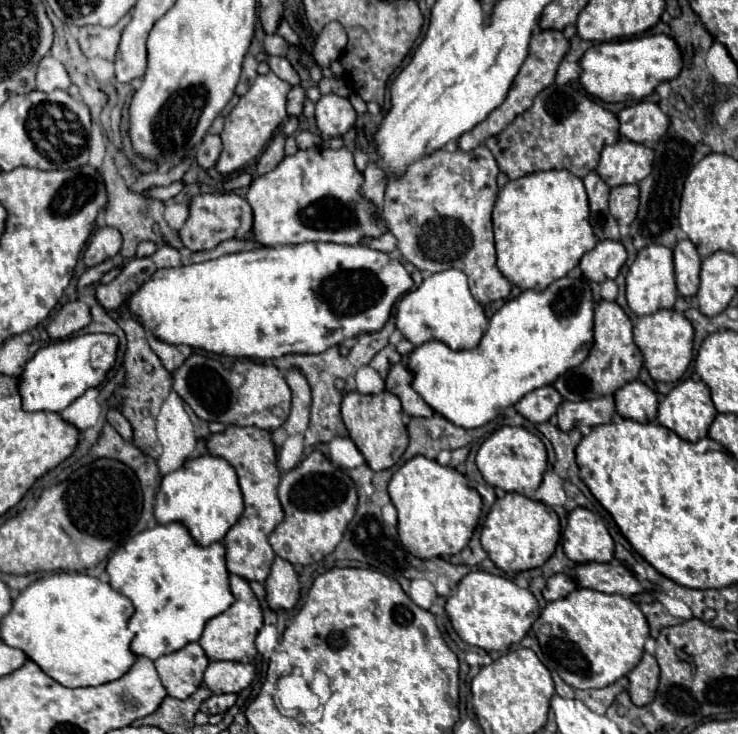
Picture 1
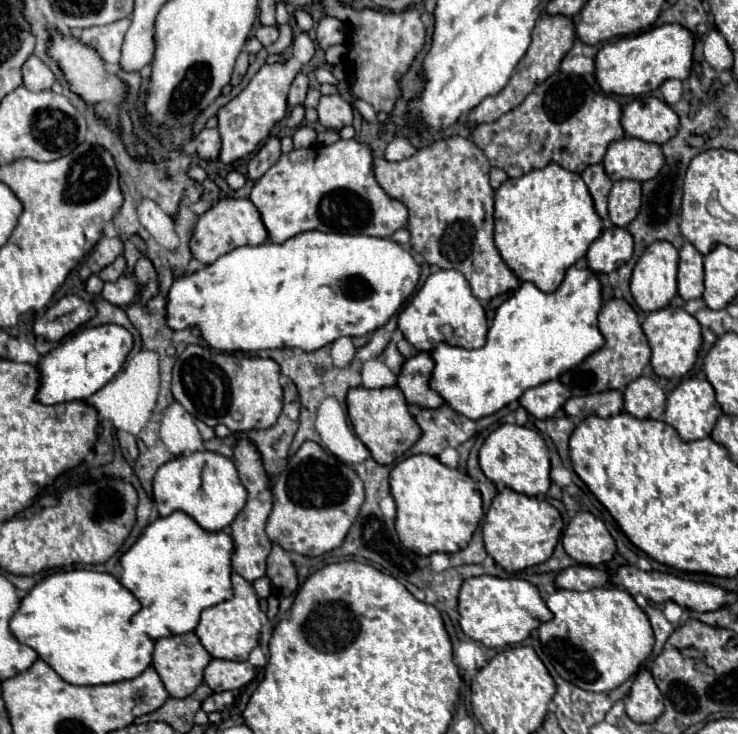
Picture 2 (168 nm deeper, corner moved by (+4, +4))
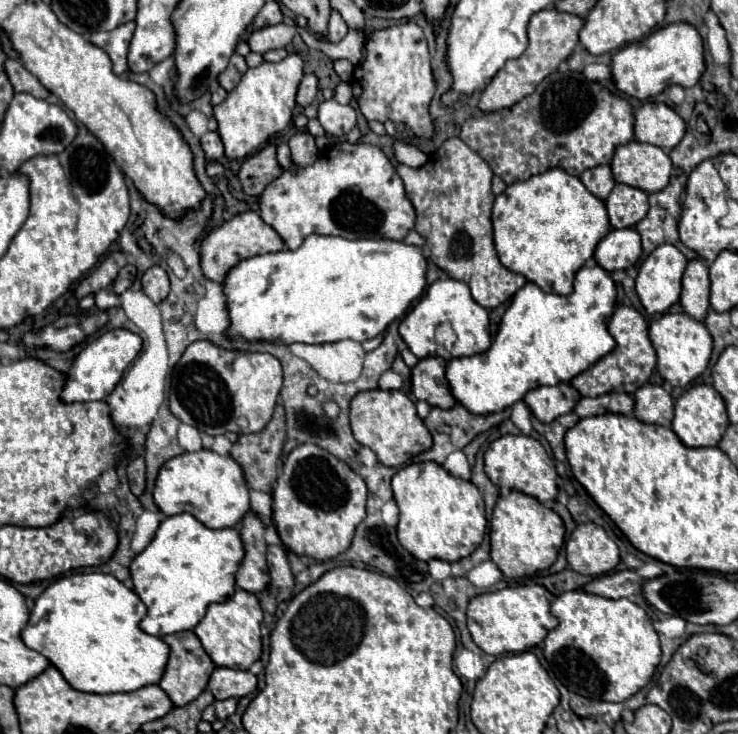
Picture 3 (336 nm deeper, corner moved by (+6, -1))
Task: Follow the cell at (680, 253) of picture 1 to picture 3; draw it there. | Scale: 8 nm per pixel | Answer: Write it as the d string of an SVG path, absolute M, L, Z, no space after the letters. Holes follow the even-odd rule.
M701 259L689 261L683 273L681 305L685 313L697 321L703 321L709 311L709 271Z

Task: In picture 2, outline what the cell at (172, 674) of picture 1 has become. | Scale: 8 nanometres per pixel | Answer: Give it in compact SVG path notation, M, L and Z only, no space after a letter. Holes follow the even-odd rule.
M189 632L189 634L181 634L181 636L159 638L153 648L153 664L151 666L161 676L161 682L167 688L169 696L185 698L185 696L193 694L193 690L203 682L203 670L209 664L209 660L211 660L211 656L203 648L199 638L193 632Z

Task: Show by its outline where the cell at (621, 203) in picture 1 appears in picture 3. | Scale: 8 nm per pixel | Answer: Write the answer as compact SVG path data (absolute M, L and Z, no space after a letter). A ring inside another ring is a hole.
M617 183L613 187L611 195L605 199L605 205L609 211L611 227L615 227L615 229L633 227L649 211L647 193L637 187L629 187L629 185L621 185L621 183Z

